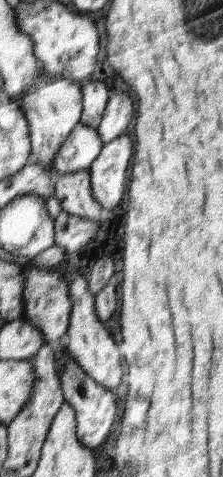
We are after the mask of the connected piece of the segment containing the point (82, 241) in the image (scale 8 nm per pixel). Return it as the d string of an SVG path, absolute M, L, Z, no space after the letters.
M62 211L55 218L55 245L60 245L67 252L76 253L93 240L101 223L99 220L89 220Z

